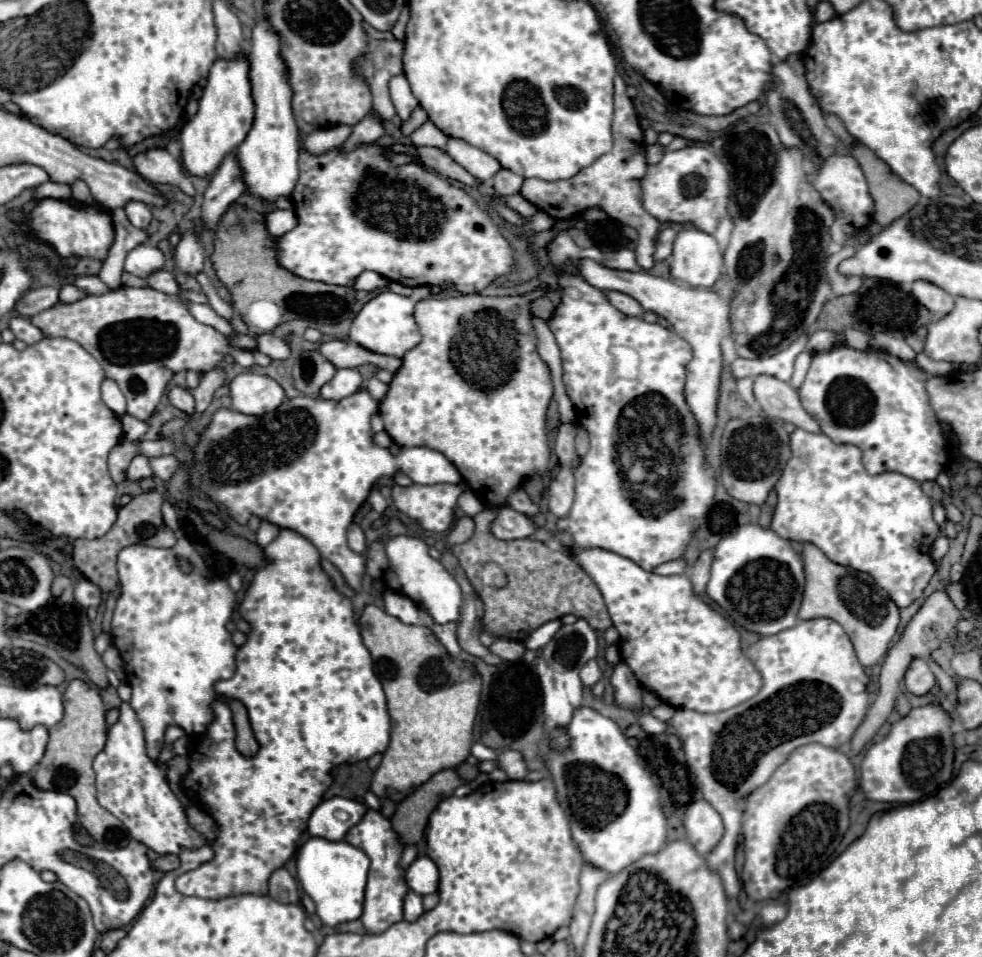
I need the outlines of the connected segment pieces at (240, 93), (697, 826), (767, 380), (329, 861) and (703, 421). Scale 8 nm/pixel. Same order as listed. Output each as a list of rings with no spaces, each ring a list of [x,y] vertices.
[[[245,56],[239,60],[215,60],[211,72],[207,76],[207,84],[203,88],[203,96],[199,100],[197,114],[185,122],[179,132],[181,144],[181,162],[183,170],[189,176],[207,178],[219,168],[225,154],[237,148],[253,124],[253,98],[251,98],[251,84],[249,84],[249,64]]]
[[[705,800],[689,804],[683,824],[687,838],[691,840],[691,844],[695,844],[695,850],[699,854],[709,854],[723,836],[723,820],[719,812]]]
[[[757,376],[753,392],[767,416],[783,422],[791,422],[807,432],[815,432],[815,434],[821,432],[819,424],[803,410],[797,392],[787,382],[777,380],[773,376]]]
[[[309,838],[297,852],[297,878],[303,890],[315,902],[315,912],[319,920],[327,926],[357,920],[363,914],[367,872],[369,872],[367,854],[347,844],[345,840],[329,842],[323,838]]]
[[[579,260],[579,274],[597,290],[617,290],[635,298],[645,310],[663,316],[683,340],[693,348],[693,360],[687,364],[685,396],[691,412],[695,412],[701,426],[701,440],[707,444],[711,430],[715,426],[715,408],[719,396],[719,376],[721,376],[721,348],[719,342],[729,334],[729,298],[721,300],[709,288],[693,288],[677,284],[675,280],[665,280],[651,276],[647,272],[627,272],[613,270],[595,260]]]

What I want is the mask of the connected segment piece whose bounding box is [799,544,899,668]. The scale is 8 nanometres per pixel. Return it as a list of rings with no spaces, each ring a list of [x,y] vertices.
[[[813,544],[803,546],[803,562],[805,562],[807,588],[803,592],[799,618],[801,620],[831,618],[839,622],[843,630],[847,632],[847,636],[851,638],[859,662],[867,668],[879,664],[889,650],[889,642],[897,634],[899,608],[895,606],[895,602],[889,598],[889,594],[883,588],[879,588],[879,594],[877,594],[871,582],[867,580],[867,576],[859,574],[853,568],[831,562]]]

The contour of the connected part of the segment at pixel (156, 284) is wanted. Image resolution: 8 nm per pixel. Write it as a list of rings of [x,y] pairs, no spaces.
[[[155,270],[155,272],[151,272],[151,274],[145,278],[145,282],[147,282],[151,288],[161,290],[161,292],[165,290],[165,292],[169,292],[169,294],[173,294],[175,290],[179,290],[173,274],[169,274],[167,270]]]

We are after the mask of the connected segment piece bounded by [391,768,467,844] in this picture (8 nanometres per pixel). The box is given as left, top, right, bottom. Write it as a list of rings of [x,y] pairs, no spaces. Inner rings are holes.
[[[443,770],[431,776],[427,784],[421,784],[413,794],[409,794],[403,802],[399,802],[391,822],[395,832],[401,836],[403,844],[417,844],[423,840],[429,814],[437,808],[437,804],[453,794],[455,788],[467,784],[457,770]]]

